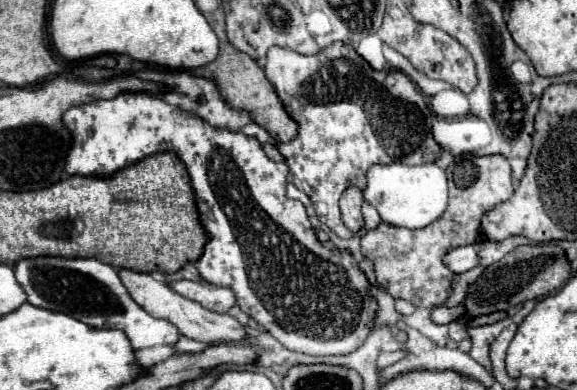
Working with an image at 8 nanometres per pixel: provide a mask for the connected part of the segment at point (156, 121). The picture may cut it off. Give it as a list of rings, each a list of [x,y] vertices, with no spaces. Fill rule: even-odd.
[[[119,93],[113,99],[99,99],[87,105],[79,105],[79,107],[71,107],[65,111],[63,115],[63,125],[67,127],[67,131],[71,133],[71,147],[67,153],[67,175],[81,175],[81,177],[111,177],[117,171],[135,165],[135,159],[145,159],[153,153],[159,151],[173,151],[181,157],[181,161],[185,163],[189,175],[191,175],[191,183],[197,195],[197,203],[201,207],[201,223],[205,223],[205,229],[209,231],[209,243],[205,245],[205,253],[203,257],[195,263],[195,267],[199,269],[201,277],[209,283],[215,283],[219,287],[231,287],[231,291],[235,293],[237,305],[241,307],[243,313],[247,313],[249,317],[253,317],[259,325],[263,325],[277,341],[281,341],[281,345],[285,345],[291,351],[299,351],[305,355],[347,355],[351,351],[355,351],[357,347],[361,347],[361,343],[365,341],[369,329],[371,329],[371,321],[375,317],[377,311],[377,301],[373,297],[369,297],[369,281],[365,277],[365,273],[361,273],[361,269],[357,267],[357,263],[348,250],[339,251],[339,249],[327,249],[325,245],[321,245],[315,237],[315,231],[309,223],[309,217],[305,213],[305,207],[301,201],[293,201],[285,197],[285,185],[287,185],[287,173],[289,167],[287,163],[275,163],[271,159],[267,159],[267,155],[261,149],[261,143],[245,137],[241,133],[233,133],[233,131],[221,131],[211,127],[209,123],[205,123],[203,119],[199,119],[197,115],[191,115],[187,111],[181,111],[179,107],[171,107],[169,103],[149,97],[147,93]]]

